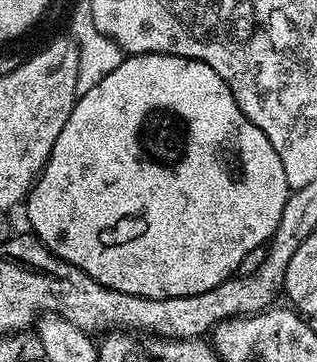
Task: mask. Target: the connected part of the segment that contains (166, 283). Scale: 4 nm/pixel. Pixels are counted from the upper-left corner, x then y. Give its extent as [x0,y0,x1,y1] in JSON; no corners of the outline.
[23,54,290,298]

